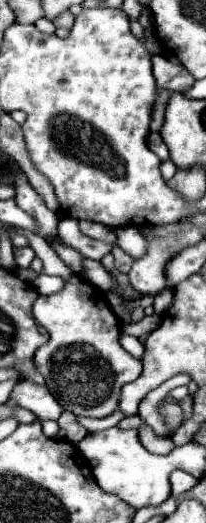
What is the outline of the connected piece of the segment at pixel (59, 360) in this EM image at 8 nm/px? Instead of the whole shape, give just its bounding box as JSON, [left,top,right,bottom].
[17,229,141,415]

